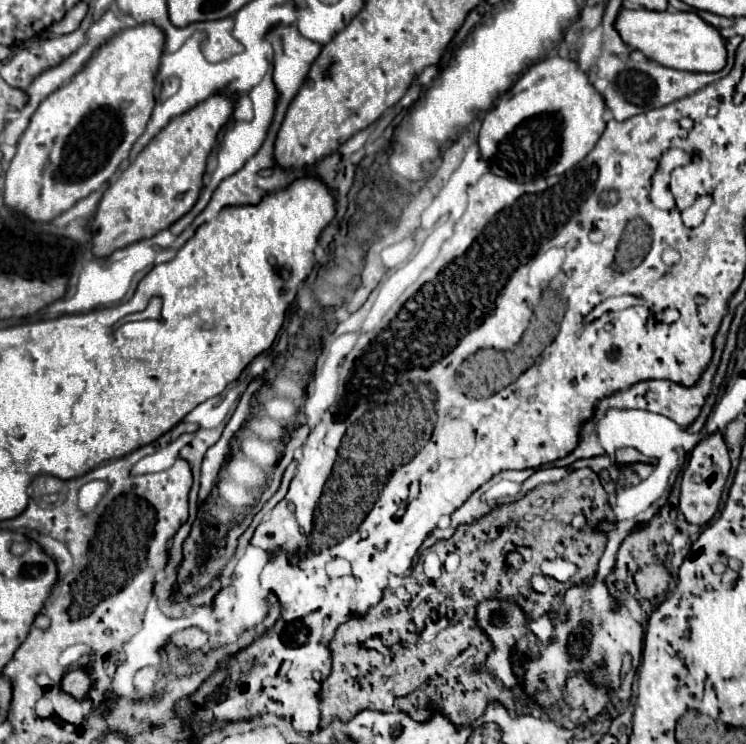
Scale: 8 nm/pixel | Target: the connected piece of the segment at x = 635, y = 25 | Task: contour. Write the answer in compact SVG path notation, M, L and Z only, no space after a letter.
M622 7L614 21L614 29L620 33L622 41L628 47L642 51L648 59L670 69L714 73L726 65L724 39L712 25L702 21L696 13L670 13Z

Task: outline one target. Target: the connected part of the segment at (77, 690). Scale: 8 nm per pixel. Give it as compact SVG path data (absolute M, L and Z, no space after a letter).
M74 669L74 671L66 673L62 679L62 689L72 693L76 699L82 699L86 695L86 691L90 689L90 685L92 685L90 677L84 669Z

